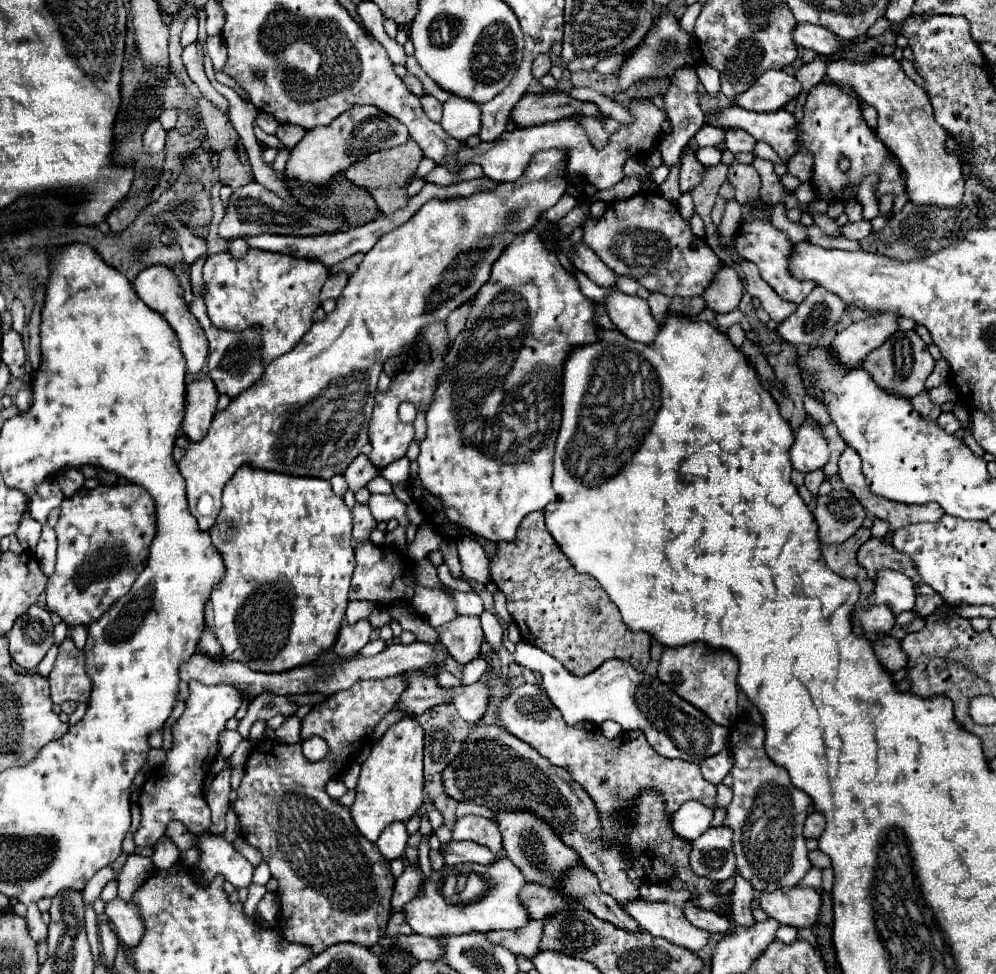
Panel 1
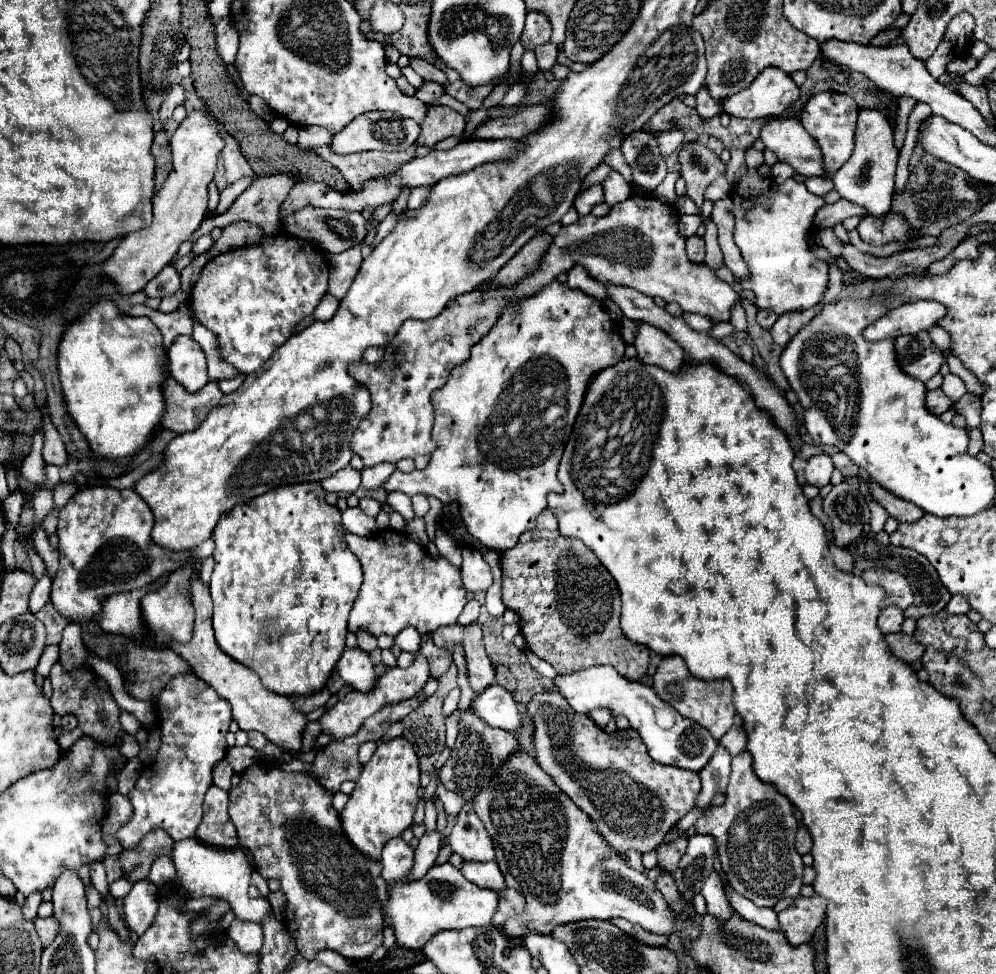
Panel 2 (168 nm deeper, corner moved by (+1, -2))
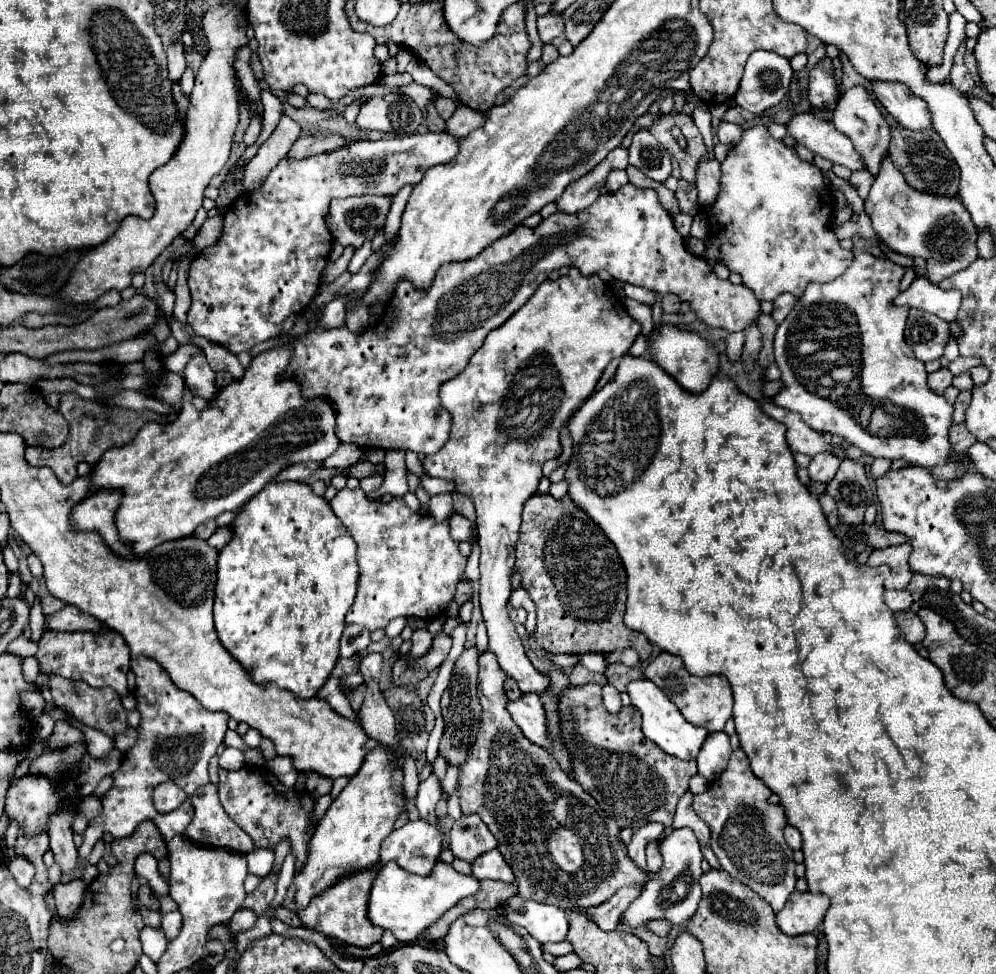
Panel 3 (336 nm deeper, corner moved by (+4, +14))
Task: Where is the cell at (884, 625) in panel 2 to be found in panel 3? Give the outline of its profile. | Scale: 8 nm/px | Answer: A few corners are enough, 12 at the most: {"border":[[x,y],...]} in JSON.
{"border":[[886,590],[884,602],[892,612],[908,610],[908,590]]}

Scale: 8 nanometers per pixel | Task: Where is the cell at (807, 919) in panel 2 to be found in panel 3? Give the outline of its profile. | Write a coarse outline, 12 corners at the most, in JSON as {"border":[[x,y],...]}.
{"border":[[794,892],[778,912],[788,936],[810,934],[824,920],[828,896]]}

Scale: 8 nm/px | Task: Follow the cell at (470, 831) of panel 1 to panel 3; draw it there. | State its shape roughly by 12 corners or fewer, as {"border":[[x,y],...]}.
{"border":[[480,816],[450,830],[454,858],[472,862],[496,848]]}

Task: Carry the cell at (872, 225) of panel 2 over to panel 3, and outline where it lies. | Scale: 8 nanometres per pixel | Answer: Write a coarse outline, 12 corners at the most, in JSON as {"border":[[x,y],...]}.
{"border":[[890,156],[864,202],[882,242],[932,284],[978,258],[958,196],[908,188]]}

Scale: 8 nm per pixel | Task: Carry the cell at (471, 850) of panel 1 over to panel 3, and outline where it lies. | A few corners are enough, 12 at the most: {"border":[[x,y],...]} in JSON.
{"border":[[498,850],[472,862],[476,878],[514,882],[514,872]]}

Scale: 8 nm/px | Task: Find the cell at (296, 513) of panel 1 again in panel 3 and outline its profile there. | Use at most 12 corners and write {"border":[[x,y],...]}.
{"border":[[266,484],[218,556],[214,624],[256,684],[314,698],[356,542]]}

